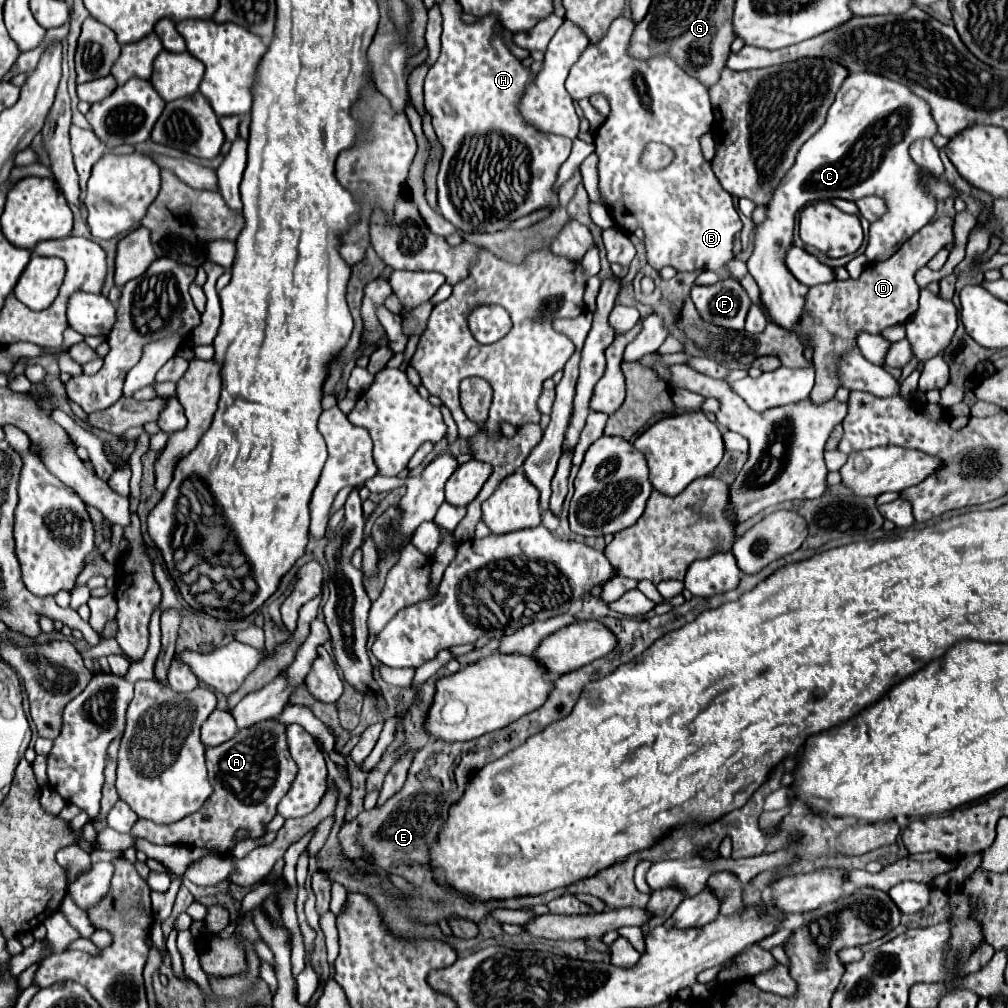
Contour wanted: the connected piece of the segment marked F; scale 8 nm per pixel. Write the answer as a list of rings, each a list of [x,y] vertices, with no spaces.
[[[736,280],[694,286],[690,298],[702,320],[726,330],[742,330],[744,316],[752,304],[746,290]]]

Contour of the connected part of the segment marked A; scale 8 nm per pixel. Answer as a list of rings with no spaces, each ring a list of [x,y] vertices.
[[[278,718],[262,720],[252,728],[240,730],[232,740],[208,748],[206,766],[214,794],[200,812],[172,822],[170,826],[158,826],[139,818],[130,834],[152,844],[216,848],[220,856],[226,856],[236,846],[234,836],[238,830],[246,830],[250,838],[262,838],[266,834],[266,826],[274,818],[278,802],[286,796],[298,774],[298,766],[292,760],[286,742],[286,724]]]

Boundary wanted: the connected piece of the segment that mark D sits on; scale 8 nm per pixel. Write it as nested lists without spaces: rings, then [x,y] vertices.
[[[938,218],[918,230],[890,260],[868,266],[858,280],[834,280],[832,284],[812,286],[804,300],[804,312],[794,328],[796,336],[812,350],[812,364],[816,368],[816,384],[810,398],[814,402],[828,402],[834,398],[840,378],[838,362],[844,354],[856,348],[860,332],[880,334],[884,328],[906,322],[918,308],[920,288],[916,288],[914,274],[926,266],[942,248],[954,244],[954,218]]]

